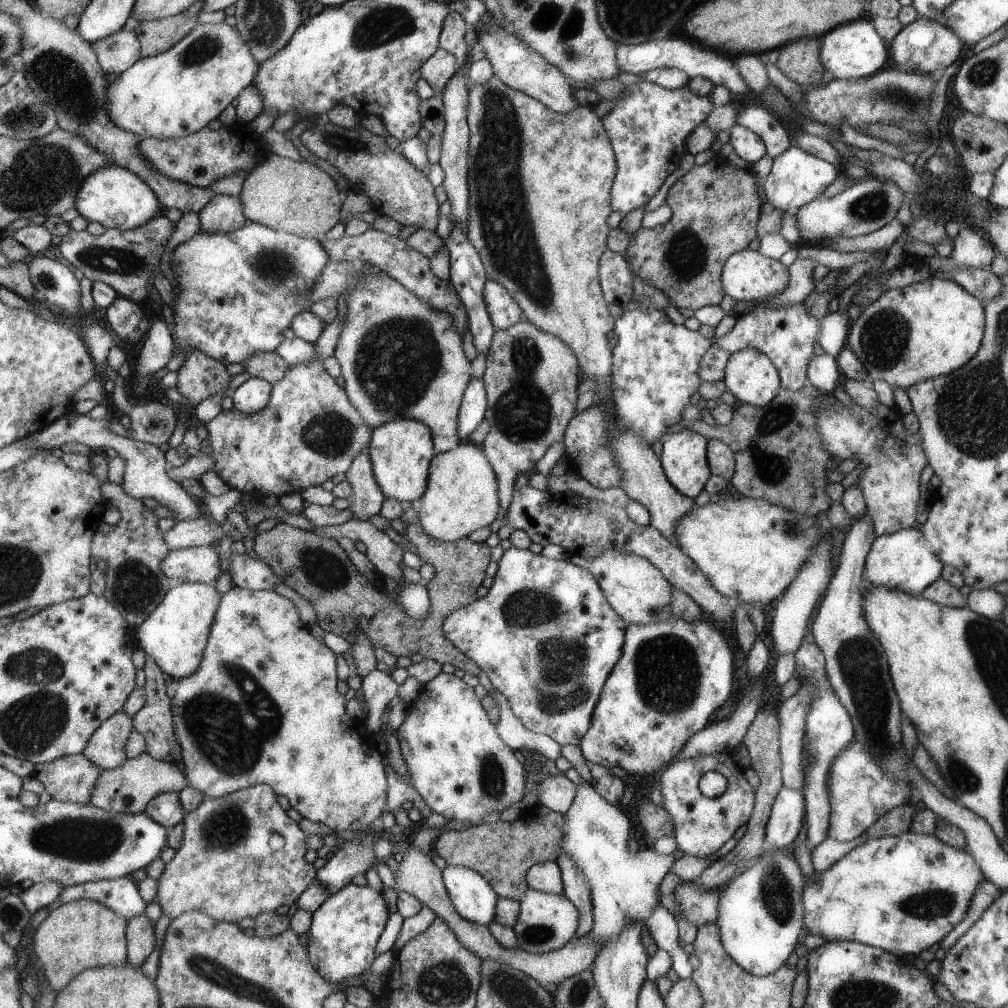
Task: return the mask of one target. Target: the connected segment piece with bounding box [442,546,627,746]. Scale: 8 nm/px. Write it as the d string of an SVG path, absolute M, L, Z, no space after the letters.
M513 546L502 552L497 570L492 577L491 586L487 589L485 596L471 601L469 605L455 609L442 622L442 630L450 639L451 644L458 647L463 654L467 655L467 658L470 658L479 669L485 672L489 682L492 683L492 688L497 689L506 698L513 716L519 719L528 731L548 736L560 745L575 746L578 746L579 741L590 728L590 720L593 716L594 706L601 696L602 686L605 684L606 678L610 676L611 669L617 664L618 658L622 656L626 626L627 622L607 602L602 589L590 571L570 563L568 560L548 559L539 553L531 553L528 549L518 549Z

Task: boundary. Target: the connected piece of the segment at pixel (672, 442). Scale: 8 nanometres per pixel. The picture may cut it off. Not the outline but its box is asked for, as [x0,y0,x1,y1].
[662,428,710,499]

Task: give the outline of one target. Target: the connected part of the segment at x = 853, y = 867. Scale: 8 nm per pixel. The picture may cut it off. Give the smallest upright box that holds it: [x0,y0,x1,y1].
[802,831,984,958]

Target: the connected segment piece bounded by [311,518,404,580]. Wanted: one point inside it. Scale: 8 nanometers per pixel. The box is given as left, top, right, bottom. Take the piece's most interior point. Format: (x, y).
(382, 552)

